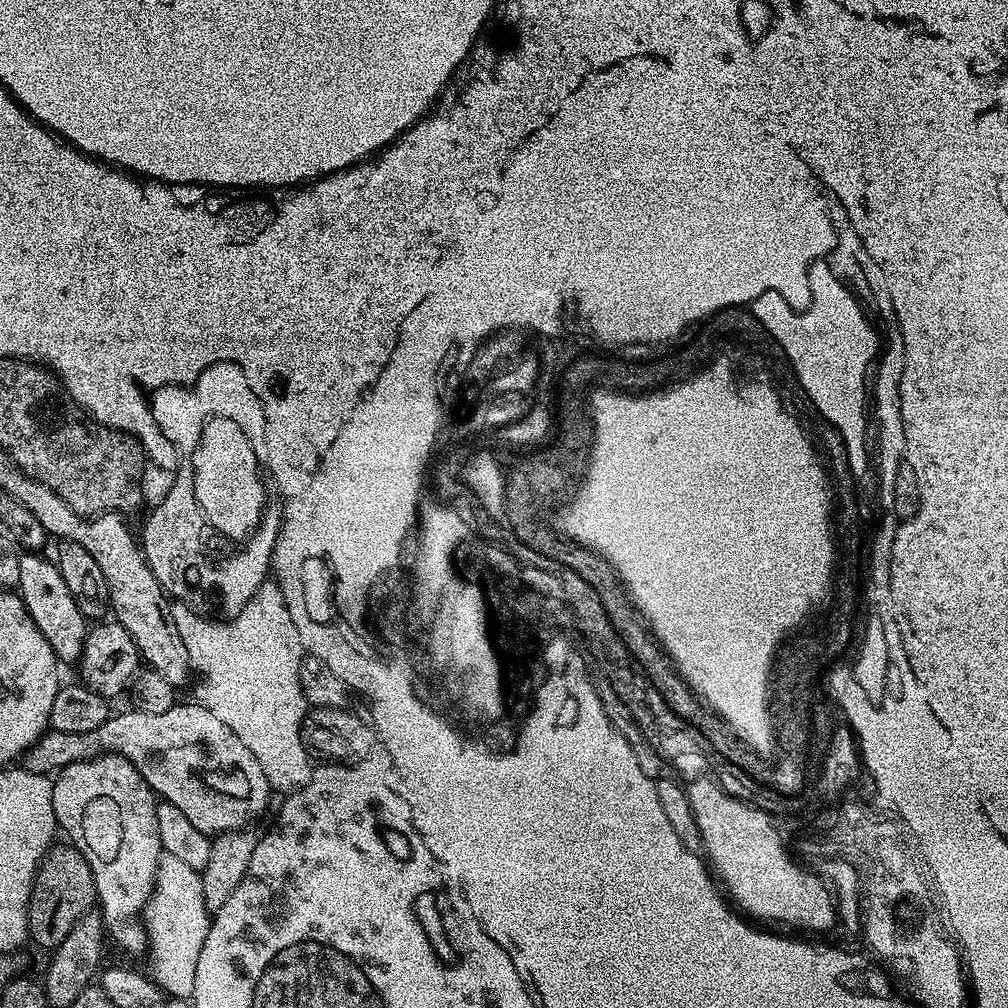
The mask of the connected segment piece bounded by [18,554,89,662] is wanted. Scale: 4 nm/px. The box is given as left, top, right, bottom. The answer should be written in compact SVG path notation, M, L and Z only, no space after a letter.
M40 554L21 555L18 594L23 598L30 618L34 618L34 626L38 626L38 630L42 630L42 638L50 642L57 661L79 661L89 625L78 610L70 590L66 590L66 582L55 563L51 559L43 560Z

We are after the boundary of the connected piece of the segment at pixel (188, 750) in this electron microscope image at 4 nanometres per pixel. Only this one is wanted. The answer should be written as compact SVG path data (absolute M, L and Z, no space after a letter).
M178 702L166 714L146 714L139 710L120 712L109 715L98 730L86 734L66 734L65 732L47 731L37 744L33 744L26 753L26 767L30 772L45 774L59 773L67 764L79 760L89 760L92 756L101 754L119 754L125 756L131 764L142 774L145 782L152 787L160 800L170 802L186 814L188 821L209 838L215 838L221 832L248 826L259 812L268 808L270 789L266 782L266 774L262 774L262 766L254 762L254 754L242 746L238 734L230 730L210 710L195 702Z

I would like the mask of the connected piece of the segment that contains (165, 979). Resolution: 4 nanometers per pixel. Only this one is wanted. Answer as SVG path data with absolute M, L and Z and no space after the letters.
M163 851L156 867L155 886L142 910L142 919L148 936L151 979L160 984L163 991L172 992L170 994L191 994L199 955L211 924L211 915L202 897L200 872L184 865L174 854Z

